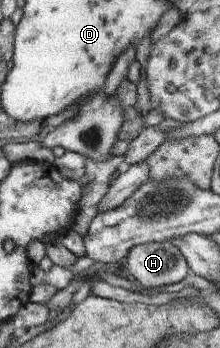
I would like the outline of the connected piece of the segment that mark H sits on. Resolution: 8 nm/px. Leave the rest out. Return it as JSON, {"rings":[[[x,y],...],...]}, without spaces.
{"rings":[[[163,241],[134,246],[126,254],[122,272],[141,287],[160,288],[181,282],[189,268],[181,251]]]}

